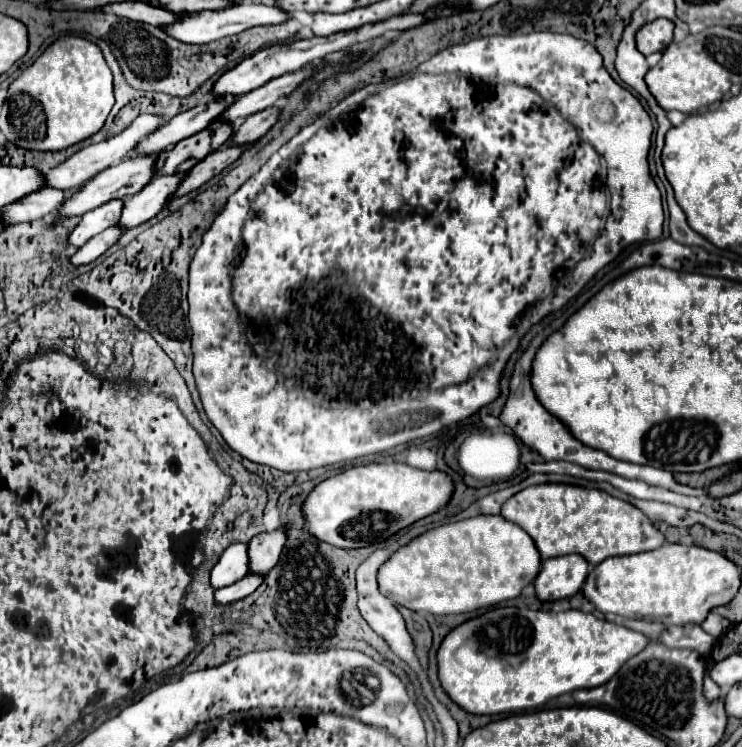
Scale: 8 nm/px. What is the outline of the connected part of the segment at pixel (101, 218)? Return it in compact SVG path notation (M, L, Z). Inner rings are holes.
M113 199L111 203L105 203L105 205L97 207L97 209L93 209L93 211L87 211L87 215L83 215L79 225L71 231L71 235L67 239L69 247L73 247L73 251L77 251L91 237L95 237L97 233L101 233L107 227L115 225L119 221L121 207L123 207L123 201Z

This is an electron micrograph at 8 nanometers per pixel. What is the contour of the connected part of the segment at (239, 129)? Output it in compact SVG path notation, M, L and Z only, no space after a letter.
M269 107L269 109L263 109L263 111L255 113L255 115L249 115L243 123L239 123L235 127L231 139L225 145L227 147L241 147L241 145L257 141L277 121L277 115L279 115L277 107Z

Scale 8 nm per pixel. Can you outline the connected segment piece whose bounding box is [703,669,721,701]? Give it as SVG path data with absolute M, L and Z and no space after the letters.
M706 670L704 682L703 682L703 694L710 700L717 700L721 695L720 687L710 678L709 670Z

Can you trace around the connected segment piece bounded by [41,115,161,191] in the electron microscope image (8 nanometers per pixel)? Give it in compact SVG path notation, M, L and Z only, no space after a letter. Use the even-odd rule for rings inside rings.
M139 115L119 135L115 135L111 139L105 139L105 141L97 143L97 145L91 145L91 147L85 147L85 149L77 151L73 157L69 157L65 163L53 167L51 171L41 171L43 173L43 187L51 187L51 189L59 189L59 191L79 187L79 183L85 183L87 179L91 179L91 175L97 175L99 171L103 171L103 169L107 169L107 167L111 167L115 163L121 163L127 155L131 155L135 143L139 143L139 139L143 139L145 135L149 135L151 131L155 131L159 125L161 125L161 117L155 117L155 115Z

